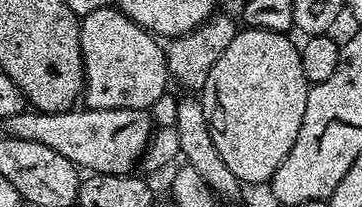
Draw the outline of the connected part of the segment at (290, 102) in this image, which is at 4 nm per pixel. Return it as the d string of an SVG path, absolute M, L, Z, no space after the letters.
M242 27L234 34L227 50L219 54L219 60L211 68L206 84L199 90L211 142L215 142L219 158L227 162L227 170L231 170L231 174L235 174L235 178L245 186L268 185L275 170L279 170L283 158L291 154L291 146L295 146L295 138L299 138L299 126L303 126L303 114L307 110L307 94L311 85L303 74L301 49L296 43L292 44L289 38L283 32Z

